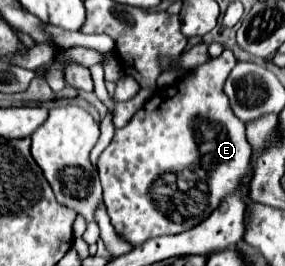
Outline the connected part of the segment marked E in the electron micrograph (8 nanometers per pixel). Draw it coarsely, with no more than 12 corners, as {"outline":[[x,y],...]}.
{"outline":[[225,49],[115,129],[97,169],[133,247],[251,177]]}

